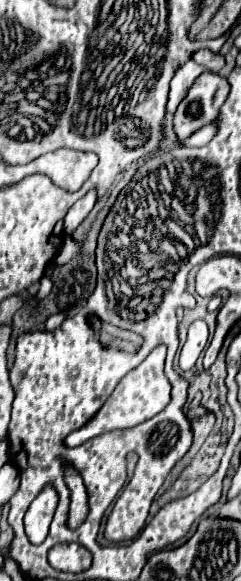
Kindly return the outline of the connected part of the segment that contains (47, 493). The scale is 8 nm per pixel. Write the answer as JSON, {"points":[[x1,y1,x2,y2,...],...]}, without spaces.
{"points":[[46,485,40,491,34,505,28,507,26,517,24,517,24,525,26,525,26,535,28,535,30,543,40,545,46,539,52,515,56,511,56,503,58,503,56,489,52,485]]}

